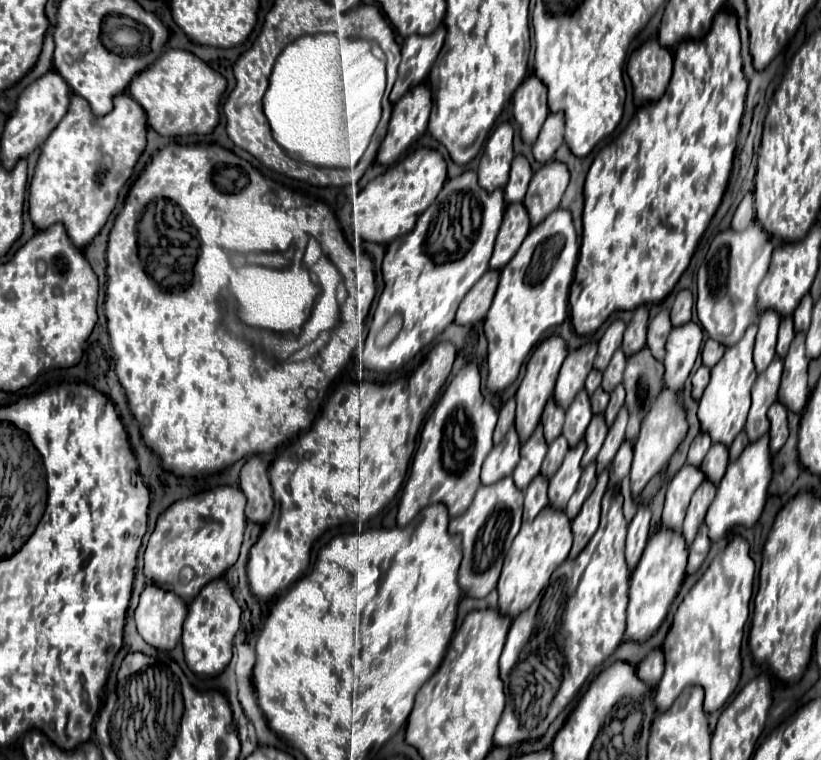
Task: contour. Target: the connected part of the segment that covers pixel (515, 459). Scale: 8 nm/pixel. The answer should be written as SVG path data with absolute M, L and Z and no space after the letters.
M511 427L511 431L507 431L503 443L495 445L491 449L491 453L487 455L487 459L483 461L481 483L491 485L491 483L499 481L501 477L511 475L515 465L519 463L519 447L521 447L519 437L515 433L515 427Z

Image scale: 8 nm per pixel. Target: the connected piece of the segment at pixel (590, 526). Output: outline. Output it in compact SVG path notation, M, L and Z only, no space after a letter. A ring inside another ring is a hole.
M607 471L597 475L597 485L595 485L593 493L585 499L579 515L571 521L571 527L573 527L573 547L569 553L571 559L575 559L581 553L581 549L589 543L589 539L595 535L595 531L599 527L601 497L605 493L605 487L607 487Z

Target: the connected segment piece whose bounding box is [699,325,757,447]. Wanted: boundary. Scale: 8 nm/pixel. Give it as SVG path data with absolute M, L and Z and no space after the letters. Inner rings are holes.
M749 325L741 341L733 347L725 349L723 359L711 369L711 381L699 401L699 421L701 421L701 431L707 431L715 443L731 445L737 433L743 429L747 411L751 405L751 385L757 377L755 365L753 365L753 341L755 341L757 327Z

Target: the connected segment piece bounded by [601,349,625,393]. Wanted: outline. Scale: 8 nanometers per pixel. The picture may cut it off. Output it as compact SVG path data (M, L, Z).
M615 351L615 355L611 357L611 363L607 365L607 371L603 371L603 383L601 387L609 393L615 389L615 385L621 383L623 379L623 369L625 369L625 355L623 351Z

